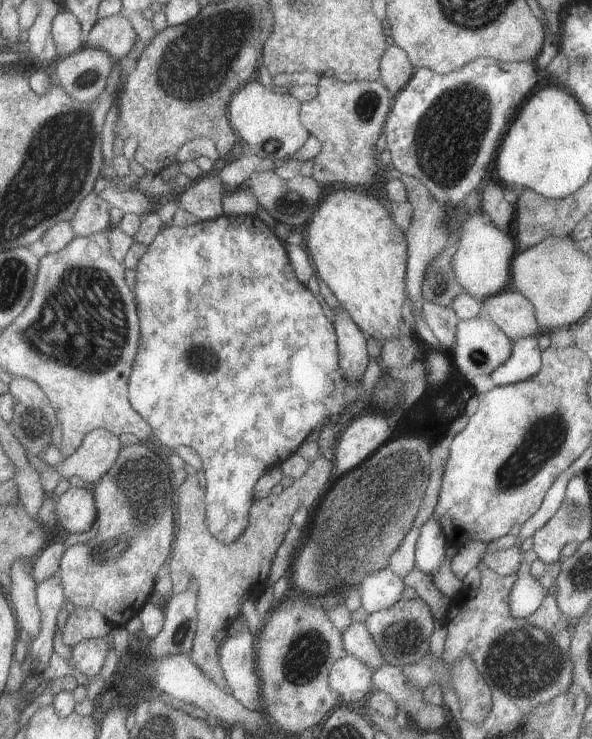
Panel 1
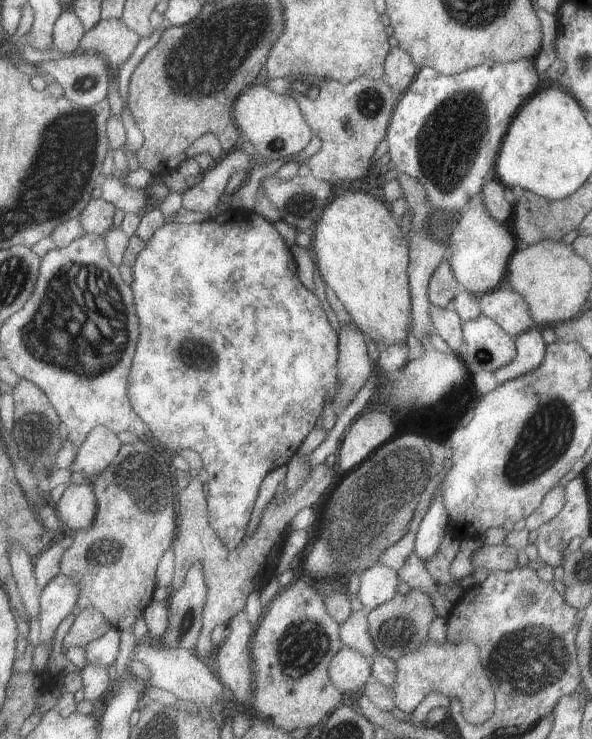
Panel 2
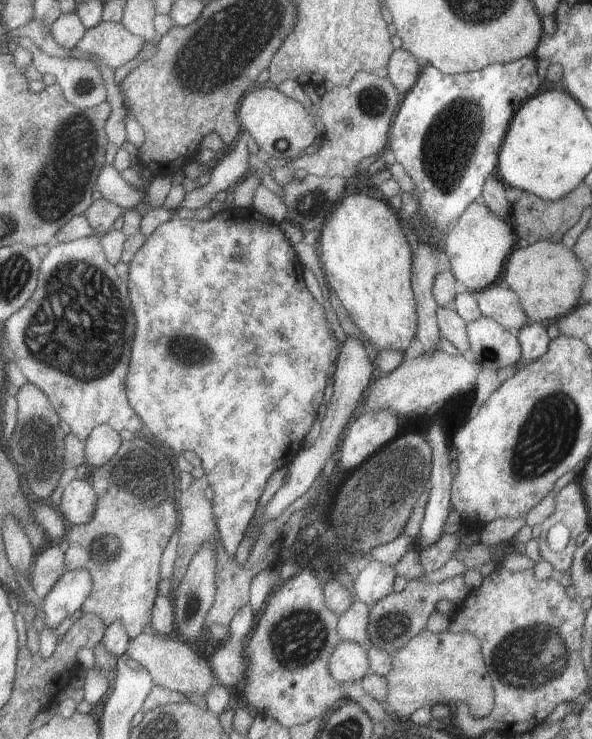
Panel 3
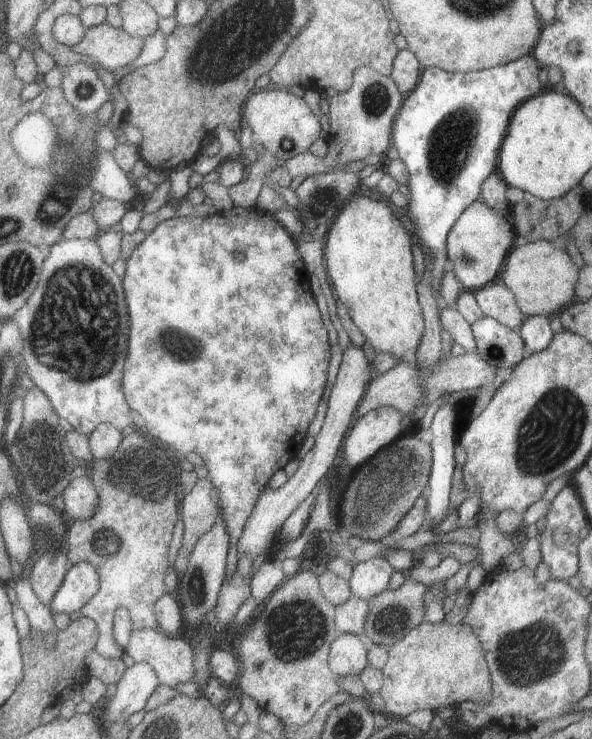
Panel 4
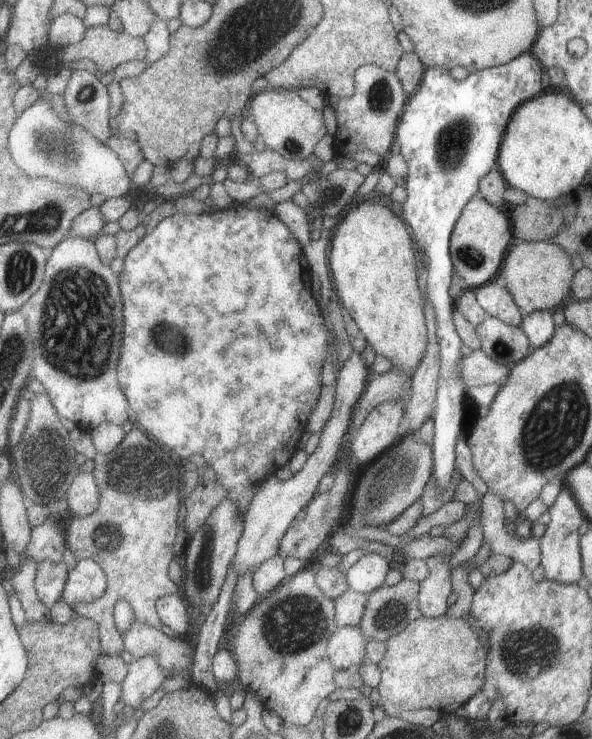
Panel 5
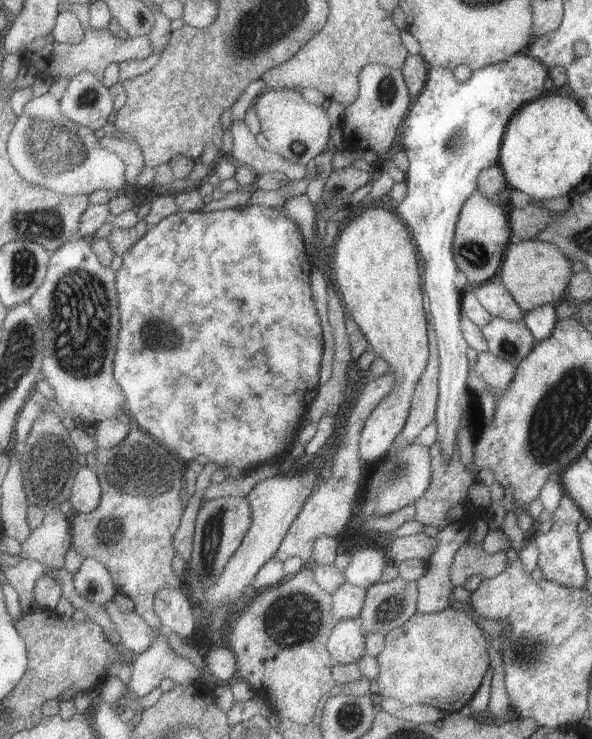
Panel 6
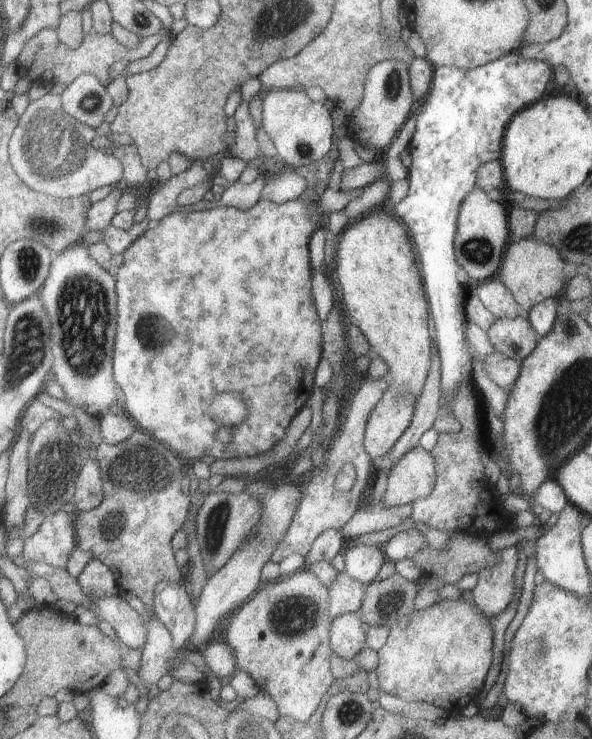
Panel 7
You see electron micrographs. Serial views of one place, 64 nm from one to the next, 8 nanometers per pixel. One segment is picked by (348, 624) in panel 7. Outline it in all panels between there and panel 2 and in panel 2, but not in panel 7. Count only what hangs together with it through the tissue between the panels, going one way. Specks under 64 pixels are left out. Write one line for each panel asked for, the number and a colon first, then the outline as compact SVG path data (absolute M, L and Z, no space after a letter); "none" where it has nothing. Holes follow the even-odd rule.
2: M341 648L331 658L329 678L343 694L363 690L371 678L371 660L353 648Z
3: M341 640L329 656L329 676L339 684L357 682L369 674L369 670L369 652L363 650L357 642Z
4: M339 634L329 644L329 668L335 678L359 674L367 666L367 650L357 634Z
5: M341 626L327 642L327 656L335 670L361 666L367 660L367 638L359 626Z
6: M343 618L335 624L331 630L331 636L327 640L327 650L335 664L353 664L357 662L365 652L365 630L361 626L359 618Z

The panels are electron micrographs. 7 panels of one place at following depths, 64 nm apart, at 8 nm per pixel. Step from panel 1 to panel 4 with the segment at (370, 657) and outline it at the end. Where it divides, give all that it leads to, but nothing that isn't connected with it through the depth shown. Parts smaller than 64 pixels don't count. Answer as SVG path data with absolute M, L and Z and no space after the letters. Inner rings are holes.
M351 598L345 604L335 606L335 626L339 634L363 634L365 630L365 616L369 612L369 600Z

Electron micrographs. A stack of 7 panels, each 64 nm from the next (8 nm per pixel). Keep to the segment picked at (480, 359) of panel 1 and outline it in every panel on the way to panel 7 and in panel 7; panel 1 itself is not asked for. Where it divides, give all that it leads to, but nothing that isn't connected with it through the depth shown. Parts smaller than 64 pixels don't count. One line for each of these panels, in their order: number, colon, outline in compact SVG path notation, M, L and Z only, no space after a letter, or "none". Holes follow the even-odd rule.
2: M487 316L463 322L465 348L459 358L467 364L471 374L495 372L507 366L517 356L513 336L509 336L495 320Z
3: M479 318L467 324L471 348L463 354L467 360L481 364L481 370L501 370L521 362L519 338L513 330L505 330L493 318Z
4: M479 318L471 324L477 354L493 368L513 368L527 356L527 346L519 332L499 324L495 318Z
5: M497 318L483 320L477 328L481 350L503 366L515 366L531 352L531 342L521 326L509 326Z
6: M493 318L487 326L481 328L481 334L485 336L491 354L515 366L533 350L537 342L523 320L507 322L501 318Z
7: M501 318L495 320L493 326L487 330L487 336L491 344L495 346L495 352L501 352L509 358L517 358L523 362L537 346L539 336L529 324L527 318Z

